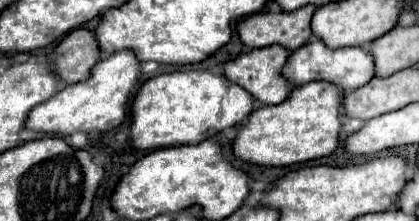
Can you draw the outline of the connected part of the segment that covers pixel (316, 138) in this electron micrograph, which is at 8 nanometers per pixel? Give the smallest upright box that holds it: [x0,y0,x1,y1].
[232,82,342,166]

